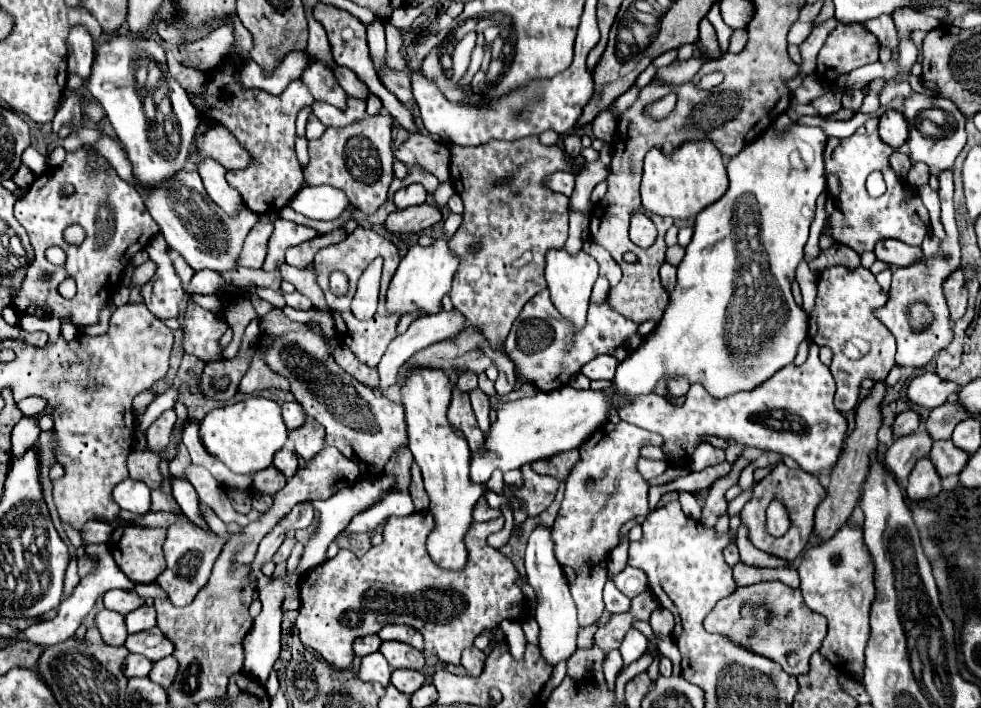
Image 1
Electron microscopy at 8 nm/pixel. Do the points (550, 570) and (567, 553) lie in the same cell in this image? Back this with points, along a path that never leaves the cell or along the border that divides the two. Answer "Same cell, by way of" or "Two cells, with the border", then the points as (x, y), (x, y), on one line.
Two cells, with the border (551, 528), (554, 553), (557, 555), (556, 559), (566, 574), (570, 593), (577, 607), (577, 618), (581, 628)

